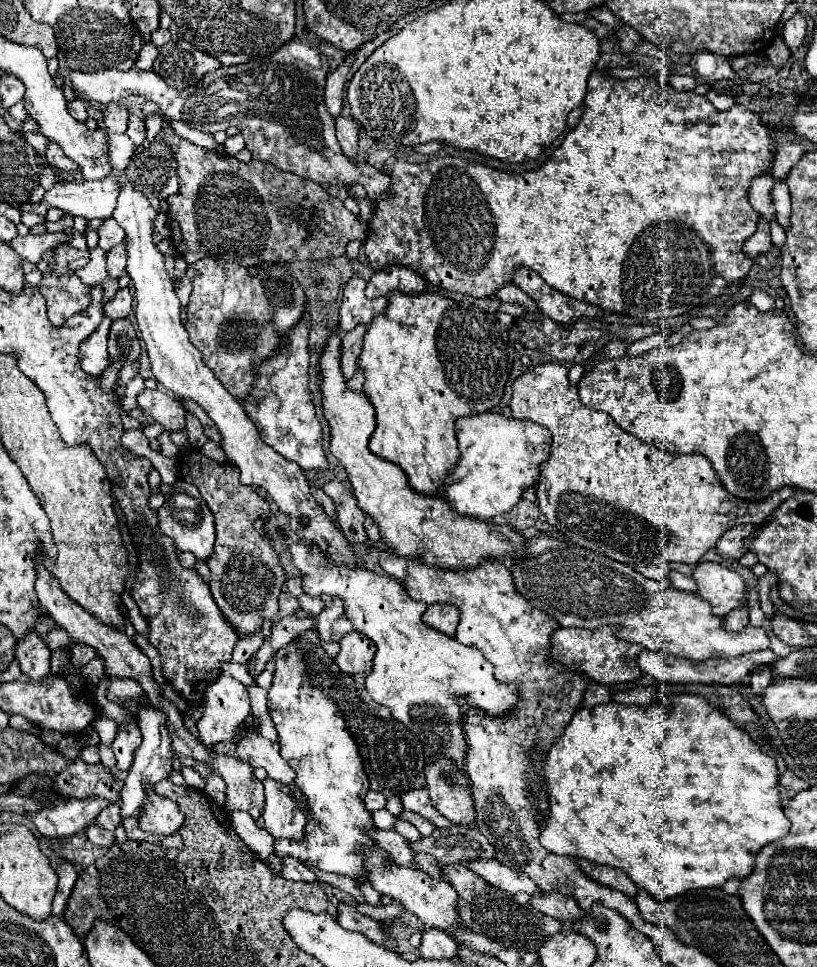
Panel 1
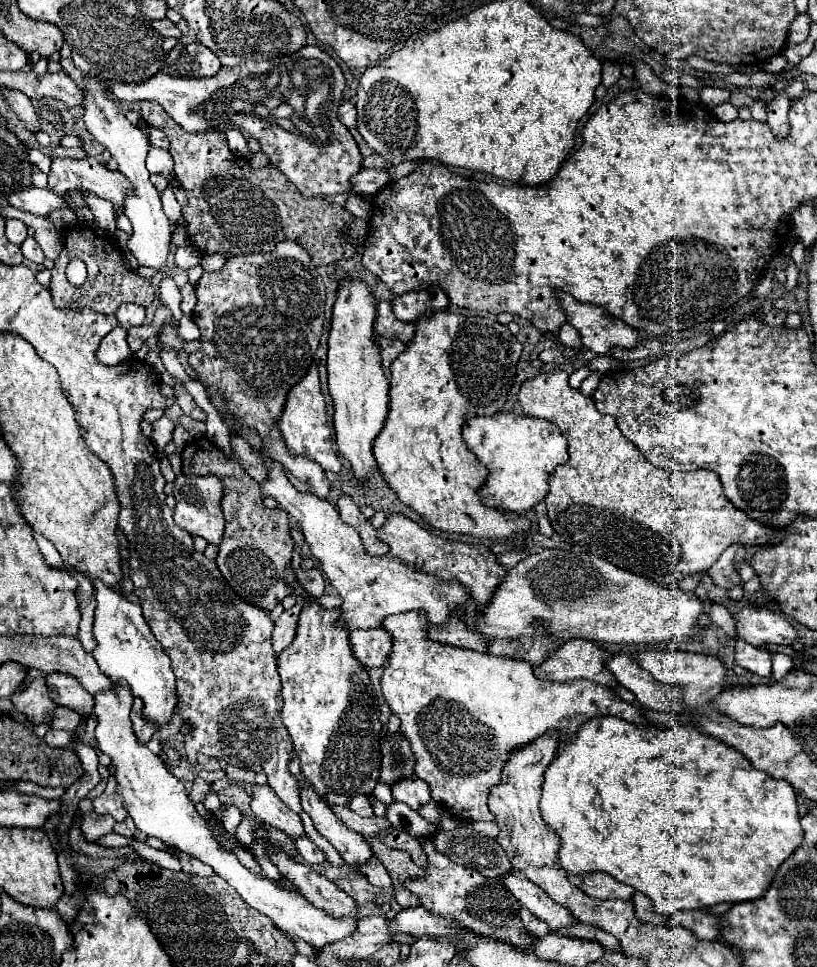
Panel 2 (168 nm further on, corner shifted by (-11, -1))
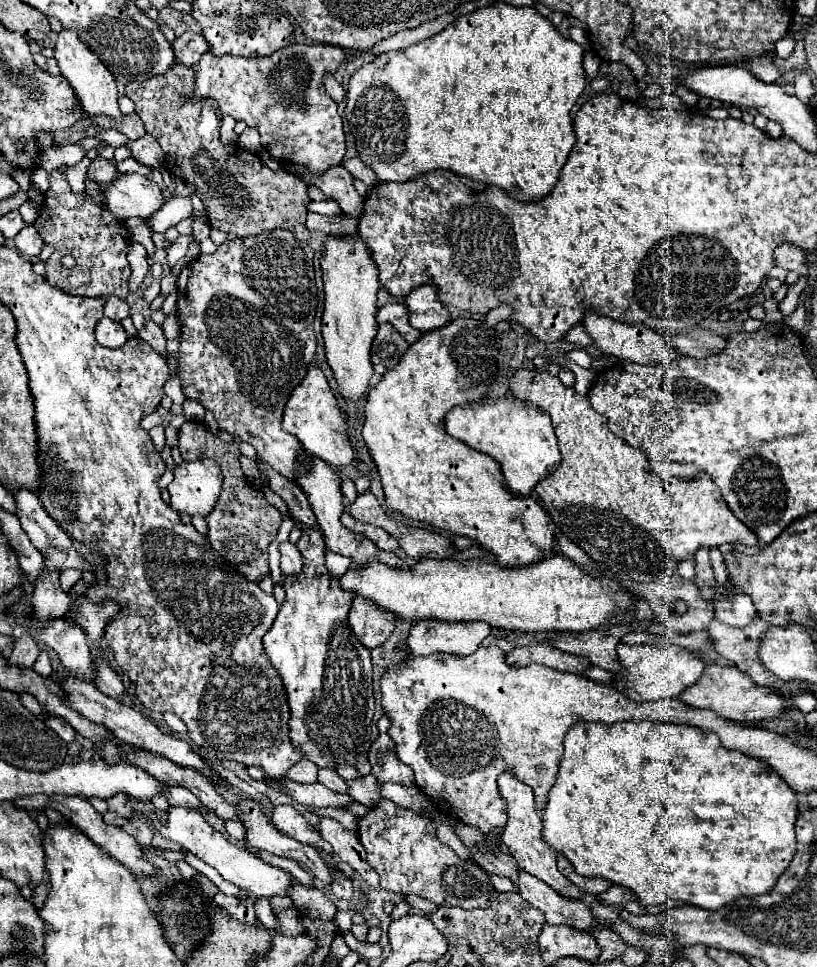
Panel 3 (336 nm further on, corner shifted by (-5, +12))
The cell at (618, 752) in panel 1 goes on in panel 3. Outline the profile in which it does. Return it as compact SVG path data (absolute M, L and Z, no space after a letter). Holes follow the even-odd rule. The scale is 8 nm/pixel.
M577 721L565 735L565 753L559 763L559 771L553 787L547 795L547 805L543 809L543 841L551 845L557 853L565 855L575 871L585 877L603 877L611 883L629 887L643 907L659 905L667 899L685 901L705 909L719 909L737 897L753 897L771 891L771 885L777 883L777 877L787 869L791 857L795 855L795 817L797 817L797 797L795 791L771 769L771 765L747 757L735 749L725 749L719 743L715 733L707 733L699 727L681 725L681 723L653 723L653 721L619 721L613 725L607 723L589 723Z

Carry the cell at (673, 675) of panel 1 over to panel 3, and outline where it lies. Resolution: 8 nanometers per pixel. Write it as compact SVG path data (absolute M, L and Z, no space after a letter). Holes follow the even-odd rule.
M617 645L619 661L625 669L621 679L617 681L619 691L627 693L633 701L659 701L659 699L673 699L681 697L685 689L695 685L705 669L705 663L695 657L689 649L679 645Z

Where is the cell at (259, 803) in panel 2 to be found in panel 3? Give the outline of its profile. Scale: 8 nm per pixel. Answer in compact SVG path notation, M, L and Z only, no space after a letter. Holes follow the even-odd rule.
M279 805L275 807L275 813L271 817L271 823L283 833L283 835L289 835L305 845L315 845L315 847L321 847L325 851L333 851L329 843L325 843L321 839L321 835L313 829L313 825L309 825L305 821L305 817L301 813L297 813L291 805Z

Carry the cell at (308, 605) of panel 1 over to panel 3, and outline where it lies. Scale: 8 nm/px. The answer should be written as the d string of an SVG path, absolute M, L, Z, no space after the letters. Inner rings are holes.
M330 550L327 551L325 559L327 571L329 571L331 579L339 579L347 571L347 567L351 565L351 559L347 559L345 555Z

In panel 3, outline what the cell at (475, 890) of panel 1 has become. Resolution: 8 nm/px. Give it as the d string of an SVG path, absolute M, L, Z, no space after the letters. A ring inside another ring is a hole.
M389 799L359 819L359 837L367 849L367 861L381 875L381 887L403 893L419 895L435 905L451 905L463 909L483 909L495 893L489 885L489 873L479 865L457 857L453 849L441 843L435 835L435 825L409 809L395 805Z

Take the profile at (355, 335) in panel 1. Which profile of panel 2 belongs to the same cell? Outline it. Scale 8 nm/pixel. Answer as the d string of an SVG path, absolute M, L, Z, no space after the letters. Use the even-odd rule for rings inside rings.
M377 336L377 344L381 346L381 358L383 358L382 367L387 370L391 366L393 360L405 350L405 344L393 338Z

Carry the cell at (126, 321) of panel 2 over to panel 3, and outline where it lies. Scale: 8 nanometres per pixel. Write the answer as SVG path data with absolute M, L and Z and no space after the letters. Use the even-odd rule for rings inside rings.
M107 297L105 301L105 315L113 321L121 321L125 317L129 317L129 305L127 301L119 299L119 297Z

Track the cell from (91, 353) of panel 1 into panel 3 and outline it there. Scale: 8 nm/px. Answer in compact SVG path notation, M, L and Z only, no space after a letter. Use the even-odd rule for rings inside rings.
M103 317L97 323L95 337L97 337L99 345L109 347L109 349L117 349L117 347L121 347L127 341L127 335L125 335L125 329L121 327L121 323L111 321L109 317Z

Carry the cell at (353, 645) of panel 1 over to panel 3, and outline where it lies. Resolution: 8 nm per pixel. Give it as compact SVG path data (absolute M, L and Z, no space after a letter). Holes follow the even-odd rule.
M361 597L353 599L349 611L349 625L367 649L375 649L383 645L393 633L395 623L397 621L393 613L383 613L371 601L363 601Z

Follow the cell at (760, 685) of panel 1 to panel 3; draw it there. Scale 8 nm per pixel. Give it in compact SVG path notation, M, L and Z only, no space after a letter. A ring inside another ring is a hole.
M733 593L733 597L719 597L713 601L713 607L715 619L731 627L747 627L757 615L751 597L745 593Z

